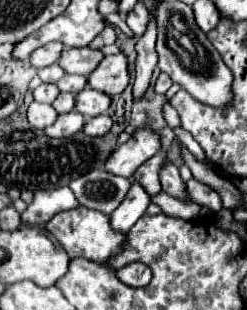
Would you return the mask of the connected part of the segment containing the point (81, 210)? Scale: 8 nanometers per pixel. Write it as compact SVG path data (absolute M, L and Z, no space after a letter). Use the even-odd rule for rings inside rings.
M85 206L59 212L47 222L45 228L59 240L59 244L65 248L69 258L87 258L97 264L107 264L113 256L117 256L117 252L121 252L121 248L125 248L125 240L127 240L125 234L113 232L109 224L109 216L97 210L89 210Z

